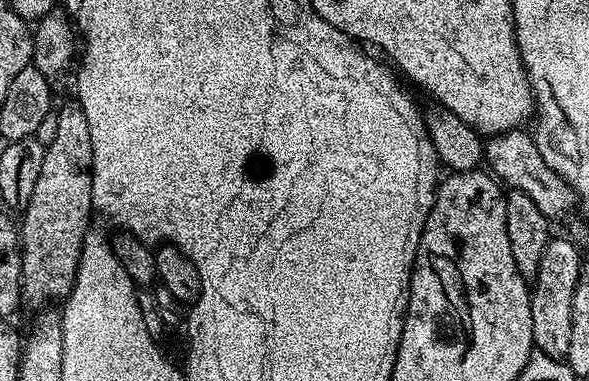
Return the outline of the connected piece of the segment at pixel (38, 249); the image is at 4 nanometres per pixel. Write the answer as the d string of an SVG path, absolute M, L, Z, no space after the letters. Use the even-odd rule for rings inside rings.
M70 102L56 109L55 115L55 142L45 145L45 157L43 158L43 170L39 174L39 182L35 182L35 190L31 194L31 202L23 209L22 220L19 220L19 239L21 241L21 294L26 301L33 304L41 304L44 300L57 300L68 297L73 290L73 283L79 270L79 258L85 245L85 237L90 235L89 215L94 215L93 207L93 151L91 150L91 132L87 130L87 114L83 114L80 104Z

